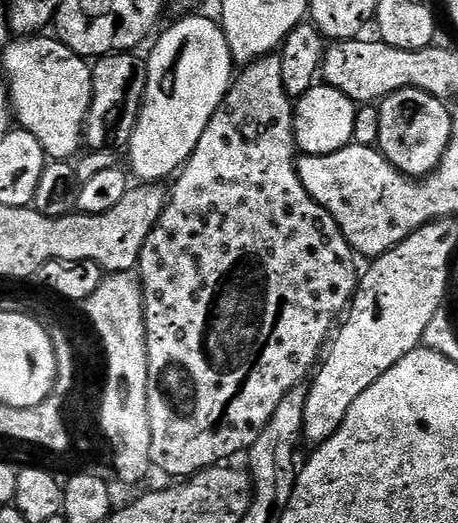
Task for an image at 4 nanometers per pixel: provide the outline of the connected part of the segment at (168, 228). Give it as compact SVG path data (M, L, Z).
M271 53L269 55L262 55L260 58L254 60L254 62L245 64L245 66L237 72L230 91L224 97L224 101L220 101L220 109L216 109L212 121L208 121L208 129L204 129L204 133L200 133L200 141L192 153L192 157L187 161L186 166L183 167L181 171L177 172L176 178L173 180L173 183L175 182L174 188L171 186L168 191L166 208L164 208L160 213L160 217L156 221L152 233L148 233L148 241L144 241L144 249L138 258L138 266L136 270L139 279L142 281L144 309L146 310L146 344L148 345L148 417L150 418L150 428L152 429L152 453L150 454L150 462L155 468L157 468L157 470L159 467L159 469L166 475L182 475L178 477L197 475L199 471L205 471L208 467L222 465L227 461L233 460L230 458L232 458L233 455L240 454L241 451L242 454L249 452L250 446L256 441L256 437L260 437L264 425L268 425L272 413L276 413L276 405L280 405L280 401L284 401L284 397L287 393L293 391L295 387L299 386L299 384L301 384L303 380L305 380L307 376L315 370L316 364L319 362L320 356L323 354L324 348L327 346L328 340L331 338L332 332L335 330L340 316L347 310L347 308L349 308L350 301L354 297L354 292L358 289L360 266L358 267L357 261L359 262L359 260L356 258L355 251L348 245L348 241L344 237L340 225L336 225L336 221L333 217L331 217L330 214L325 211L325 209L322 208L314 198L312 198L312 196L310 196L308 189L304 189L304 185L298 176L296 144L294 141L294 105L295 100L291 99L290 95L284 89L284 81L280 77L280 54Z

